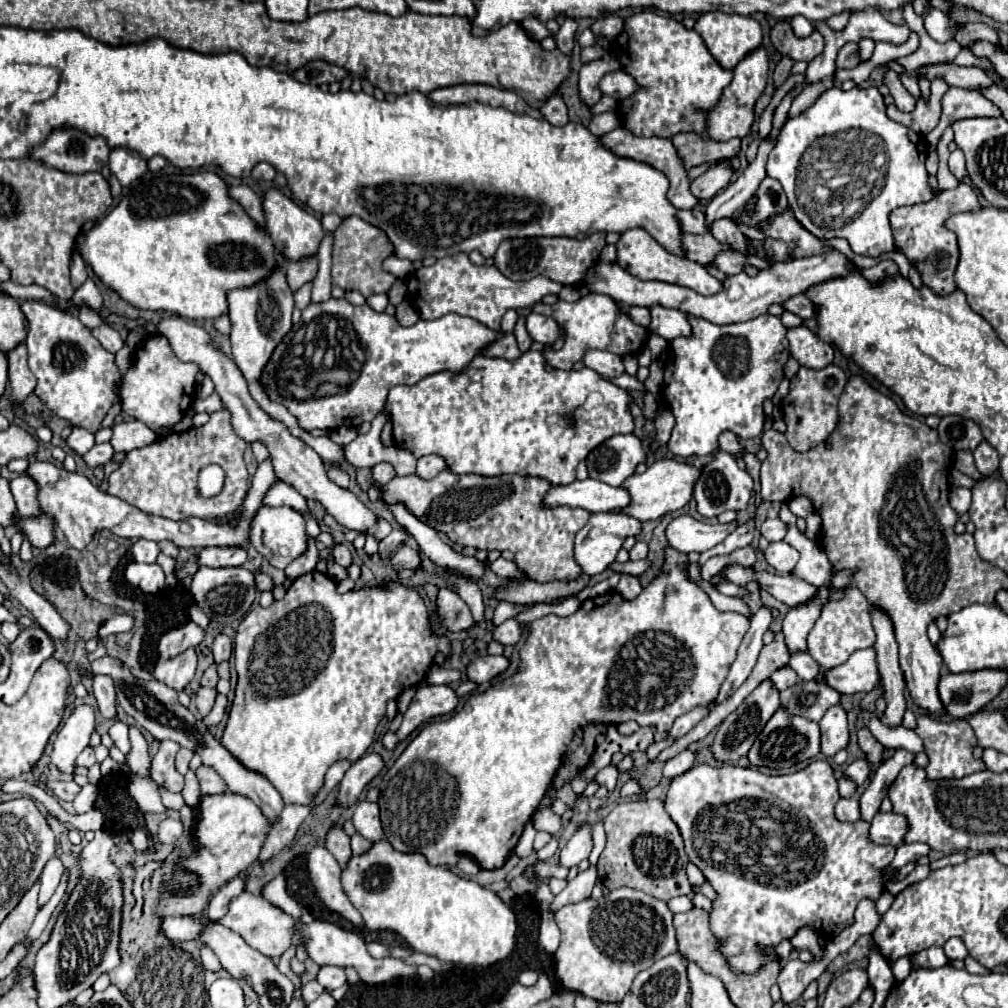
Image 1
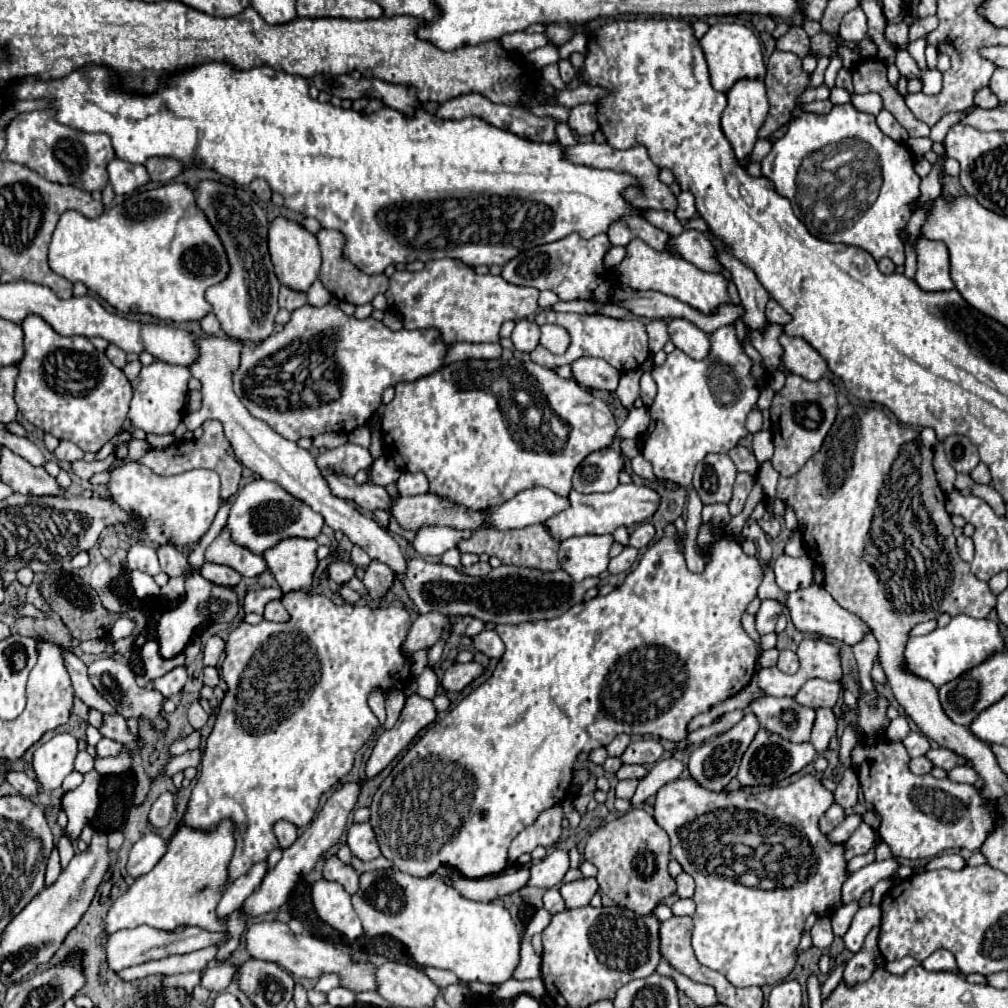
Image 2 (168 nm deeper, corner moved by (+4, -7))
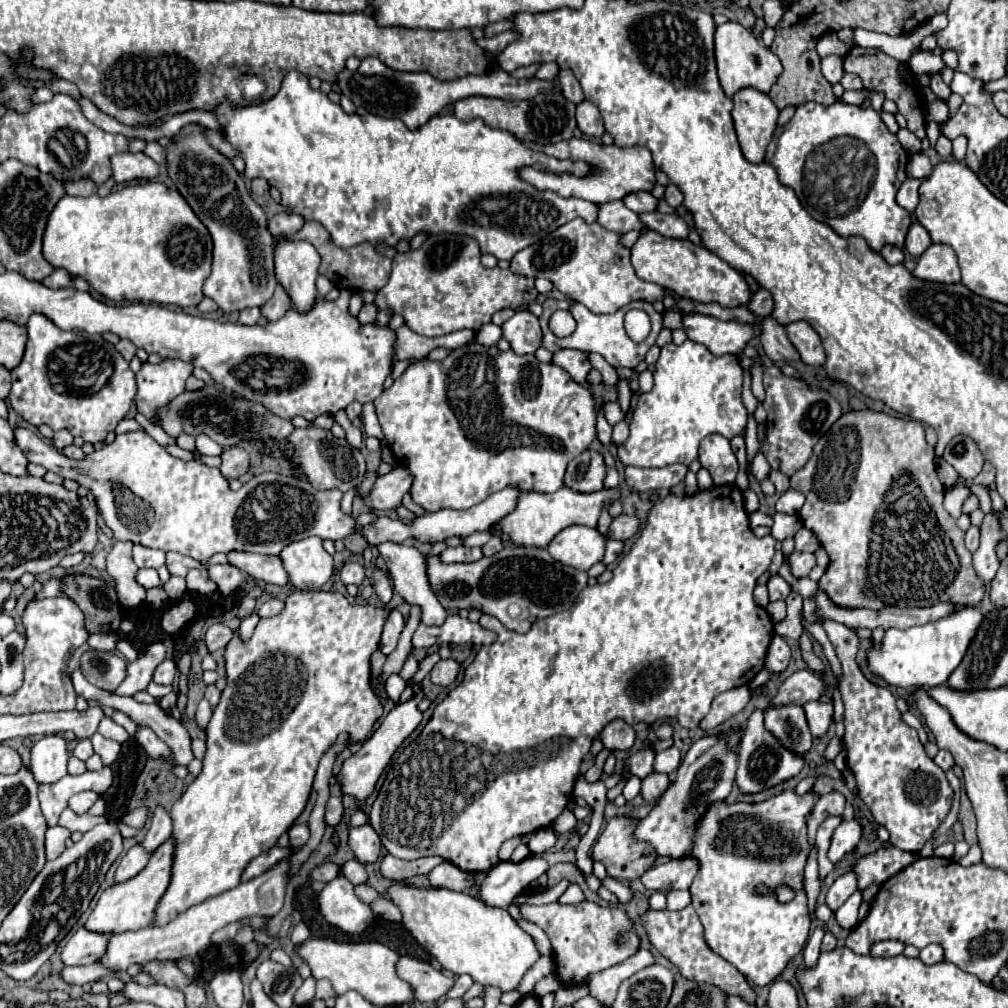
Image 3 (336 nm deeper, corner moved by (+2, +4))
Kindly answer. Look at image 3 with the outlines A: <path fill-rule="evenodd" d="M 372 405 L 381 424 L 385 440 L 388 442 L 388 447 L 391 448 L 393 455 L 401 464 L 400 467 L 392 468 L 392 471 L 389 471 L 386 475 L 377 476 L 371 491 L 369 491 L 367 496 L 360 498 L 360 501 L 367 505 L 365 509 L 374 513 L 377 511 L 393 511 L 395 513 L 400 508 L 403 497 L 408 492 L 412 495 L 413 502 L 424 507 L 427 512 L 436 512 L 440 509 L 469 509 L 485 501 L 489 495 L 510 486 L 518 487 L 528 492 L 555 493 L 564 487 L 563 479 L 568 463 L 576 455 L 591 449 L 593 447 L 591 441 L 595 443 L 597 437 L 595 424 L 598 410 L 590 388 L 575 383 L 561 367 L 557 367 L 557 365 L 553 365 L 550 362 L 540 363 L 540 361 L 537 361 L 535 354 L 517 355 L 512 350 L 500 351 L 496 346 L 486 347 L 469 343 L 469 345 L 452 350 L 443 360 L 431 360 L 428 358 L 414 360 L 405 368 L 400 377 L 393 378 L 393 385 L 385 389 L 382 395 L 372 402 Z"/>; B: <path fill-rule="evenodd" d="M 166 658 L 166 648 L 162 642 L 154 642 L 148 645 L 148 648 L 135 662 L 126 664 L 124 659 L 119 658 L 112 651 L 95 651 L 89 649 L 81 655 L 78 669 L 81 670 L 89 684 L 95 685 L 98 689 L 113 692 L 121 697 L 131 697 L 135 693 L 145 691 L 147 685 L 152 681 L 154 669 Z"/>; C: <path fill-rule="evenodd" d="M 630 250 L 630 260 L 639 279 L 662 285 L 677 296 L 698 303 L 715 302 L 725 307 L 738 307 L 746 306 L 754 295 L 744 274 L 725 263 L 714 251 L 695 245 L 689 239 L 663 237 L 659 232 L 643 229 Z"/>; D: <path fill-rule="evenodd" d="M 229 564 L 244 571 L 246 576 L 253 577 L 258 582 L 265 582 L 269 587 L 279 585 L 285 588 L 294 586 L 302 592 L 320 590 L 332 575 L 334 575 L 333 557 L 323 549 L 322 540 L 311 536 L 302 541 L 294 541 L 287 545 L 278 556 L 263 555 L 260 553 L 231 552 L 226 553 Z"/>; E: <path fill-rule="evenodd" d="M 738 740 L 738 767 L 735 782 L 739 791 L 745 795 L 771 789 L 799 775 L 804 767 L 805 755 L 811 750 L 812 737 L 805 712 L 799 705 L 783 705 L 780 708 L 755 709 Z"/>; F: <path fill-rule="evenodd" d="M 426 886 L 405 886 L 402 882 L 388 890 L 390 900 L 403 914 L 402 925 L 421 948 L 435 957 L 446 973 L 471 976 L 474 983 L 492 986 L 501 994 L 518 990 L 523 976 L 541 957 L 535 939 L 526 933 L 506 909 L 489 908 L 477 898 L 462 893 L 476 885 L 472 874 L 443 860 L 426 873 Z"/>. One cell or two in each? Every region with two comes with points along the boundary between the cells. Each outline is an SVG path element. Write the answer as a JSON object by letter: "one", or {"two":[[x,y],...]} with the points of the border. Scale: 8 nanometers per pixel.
{"A":{"two":[[401,465],[412,476],[410,491]]},"B":{"two":[[127,664],[125,676],[112,691]]},"C":"one","D":{"two":[[278,555],[288,575],[289,585]]},"E":{"two":[[764,711],[763,725],[786,748],[803,758]]},"F":{"two":[[425,886],[433,888],[442,887],[461,892]]}}

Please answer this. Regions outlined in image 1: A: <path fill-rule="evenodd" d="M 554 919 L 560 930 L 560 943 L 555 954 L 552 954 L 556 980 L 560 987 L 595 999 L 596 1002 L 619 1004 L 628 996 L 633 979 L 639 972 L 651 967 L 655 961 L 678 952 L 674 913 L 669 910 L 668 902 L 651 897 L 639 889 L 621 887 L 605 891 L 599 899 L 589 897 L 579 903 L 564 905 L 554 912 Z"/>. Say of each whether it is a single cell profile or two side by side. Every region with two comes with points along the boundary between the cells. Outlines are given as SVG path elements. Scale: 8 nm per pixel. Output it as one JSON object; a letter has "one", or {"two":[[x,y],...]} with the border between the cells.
{"A":"one"}

